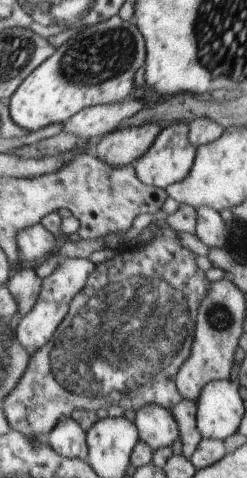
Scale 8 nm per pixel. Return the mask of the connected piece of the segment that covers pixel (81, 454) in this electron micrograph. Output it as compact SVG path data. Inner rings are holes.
M64 416L58 426L45 437L45 441L48 446L60 453L60 456L86 461L88 456L86 435L76 420L71 416Z

